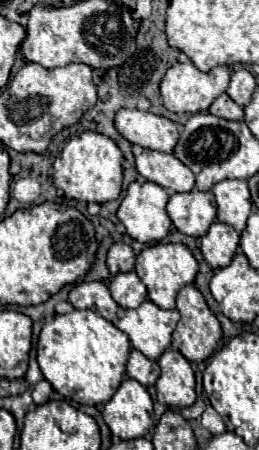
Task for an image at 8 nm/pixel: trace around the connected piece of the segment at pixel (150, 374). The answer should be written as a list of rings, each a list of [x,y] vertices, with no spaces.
[[[132,350],[128,358],[128,376],[138,380],[142,386],[154,386],[160,376],[160,366],[154,360],[148,360],[142,352]]]

